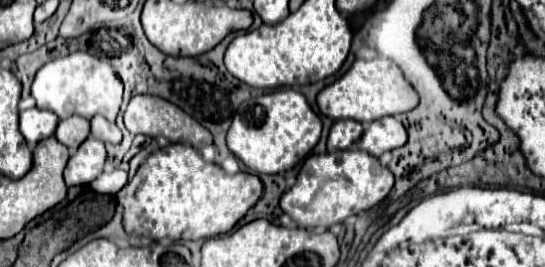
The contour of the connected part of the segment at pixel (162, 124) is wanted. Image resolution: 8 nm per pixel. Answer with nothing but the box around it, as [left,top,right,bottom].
[125,94,213,150]

